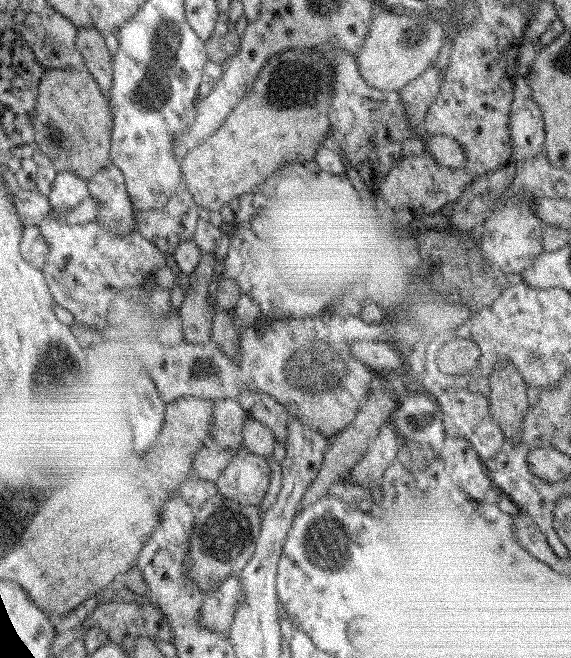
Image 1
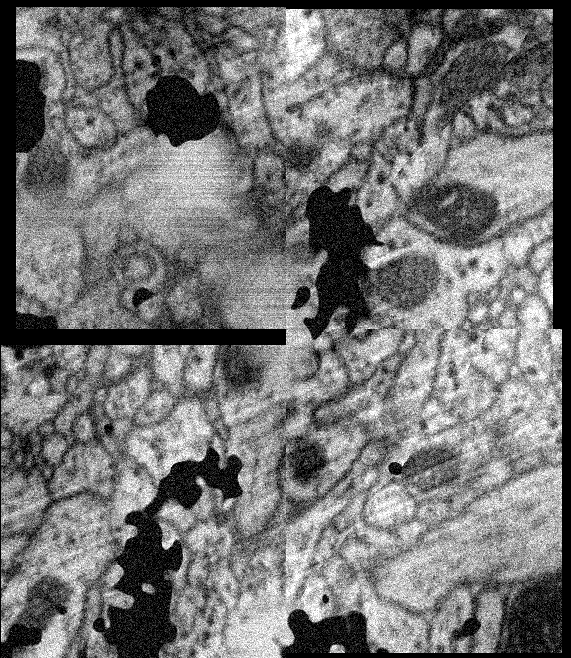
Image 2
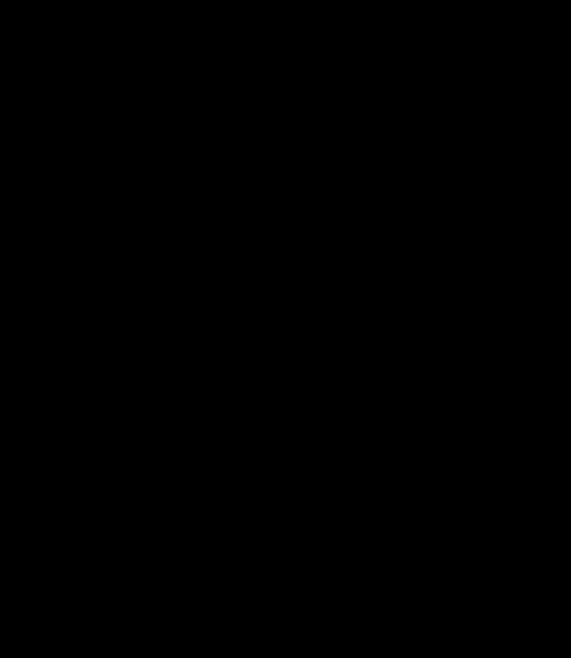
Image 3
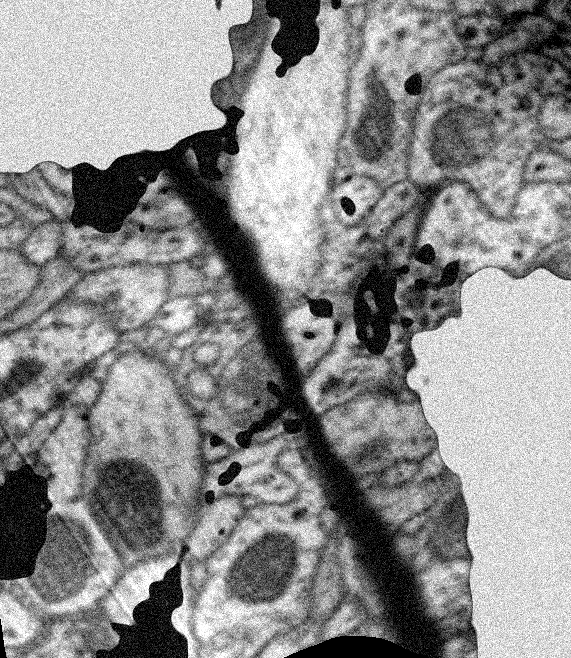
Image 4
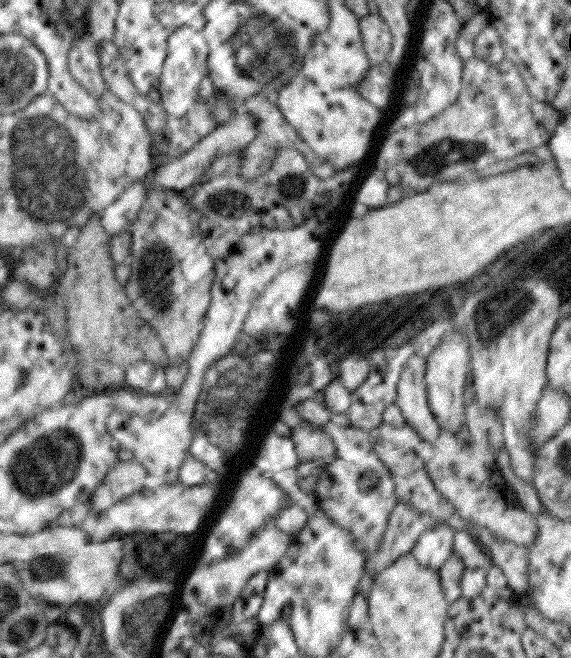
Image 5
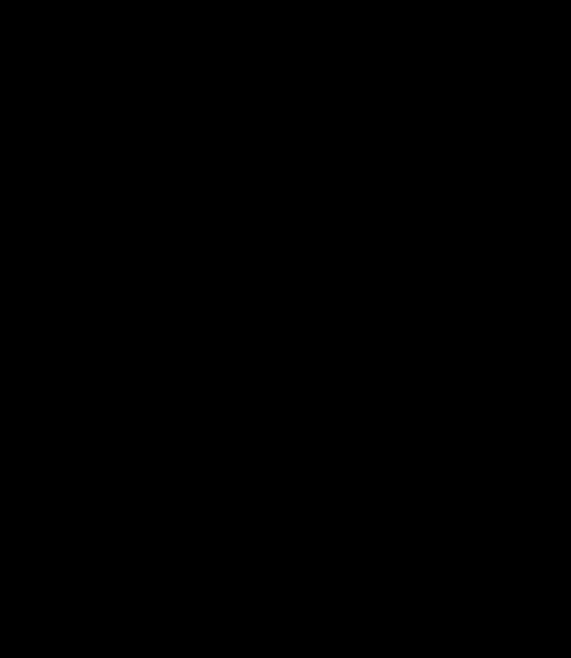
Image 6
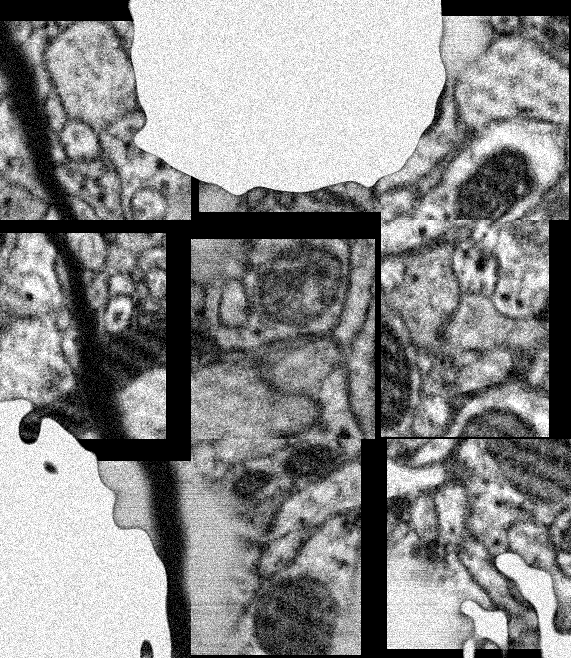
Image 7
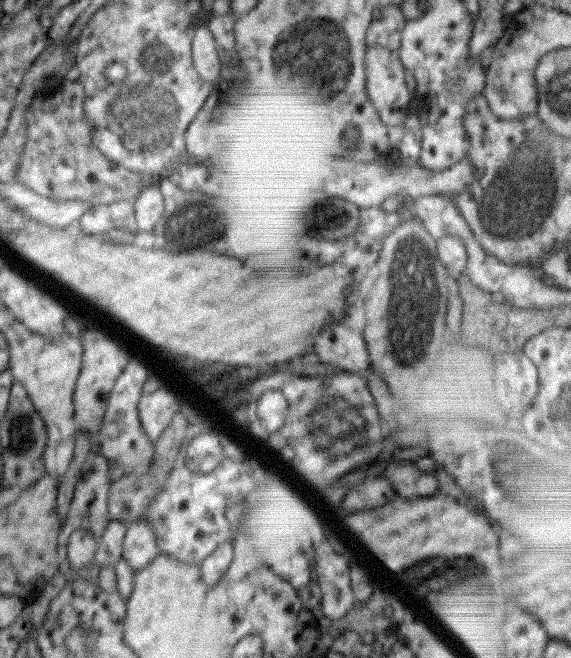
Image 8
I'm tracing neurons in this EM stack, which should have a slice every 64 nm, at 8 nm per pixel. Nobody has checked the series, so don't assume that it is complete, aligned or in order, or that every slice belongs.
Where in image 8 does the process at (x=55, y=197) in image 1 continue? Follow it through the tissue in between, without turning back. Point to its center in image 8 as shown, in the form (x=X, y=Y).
(x=138, y=551)

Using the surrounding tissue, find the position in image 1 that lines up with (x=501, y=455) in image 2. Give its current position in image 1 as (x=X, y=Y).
(x=156, y=574)

